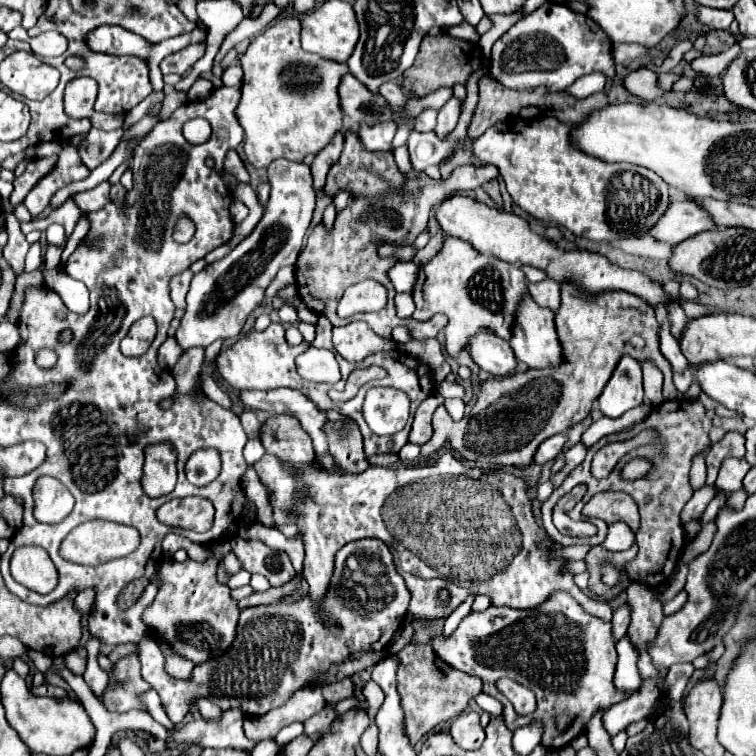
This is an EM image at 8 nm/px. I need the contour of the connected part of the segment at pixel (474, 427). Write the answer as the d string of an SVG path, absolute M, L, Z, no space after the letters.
M562 285L562 305L554 313L556 333L562 345L562 363L558 367L550 369L528 369L520 373L512 373L508 377L500 379L486 379L480 383L480 391L476 397L476 403L472 407L472 413L462 417L460 421L452 421L446 409L436 409L432 427L434 435L428 443L422 445L422 457L428 459L436 451L440 451L444 445L450 445L452 451L460 455L462 461L472 461L474 455L500 455L506 457L506 465L514 465L518 469L528 469L534 461L534 453L538 445L558 433L568 431L572 425L584 421L602 393L604 385L608 383L608 377L612 375L612 369L620 361L622 355L628 351L636 351L636 359L652 359L660 371L664 373L664 399L676 399L684 397L672 383L672 367L662 357L658 349L658 321L656 311L646 303L640 301L640 297L632 297L630 293L604 293L602 297L584 297L578 289L572 289L572 285Z

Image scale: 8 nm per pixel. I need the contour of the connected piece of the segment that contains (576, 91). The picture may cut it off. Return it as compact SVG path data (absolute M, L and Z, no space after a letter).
M598 71L598 73L590 73L590 75L580 77L578 81L572 83L572 89L566 89L566 91L568 91L570 95L578 97L578 99L584 99L584 97L588 97L588 95L592 95L592 93L604 91L606 81L608 81L608 77Z

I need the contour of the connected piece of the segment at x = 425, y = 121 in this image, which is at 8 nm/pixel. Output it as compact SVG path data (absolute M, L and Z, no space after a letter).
M430 107L416 119L416 131L432 131L436 127L436 111Z

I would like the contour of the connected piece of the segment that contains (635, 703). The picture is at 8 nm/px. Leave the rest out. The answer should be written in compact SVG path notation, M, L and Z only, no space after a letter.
M644 679L640 689L632 693L628 699L612 705L604 713L604 728L611 737L617 735L620 731L626 730L626 727L632 721L644 719L654 703L662 697L662 681L660 679Z

